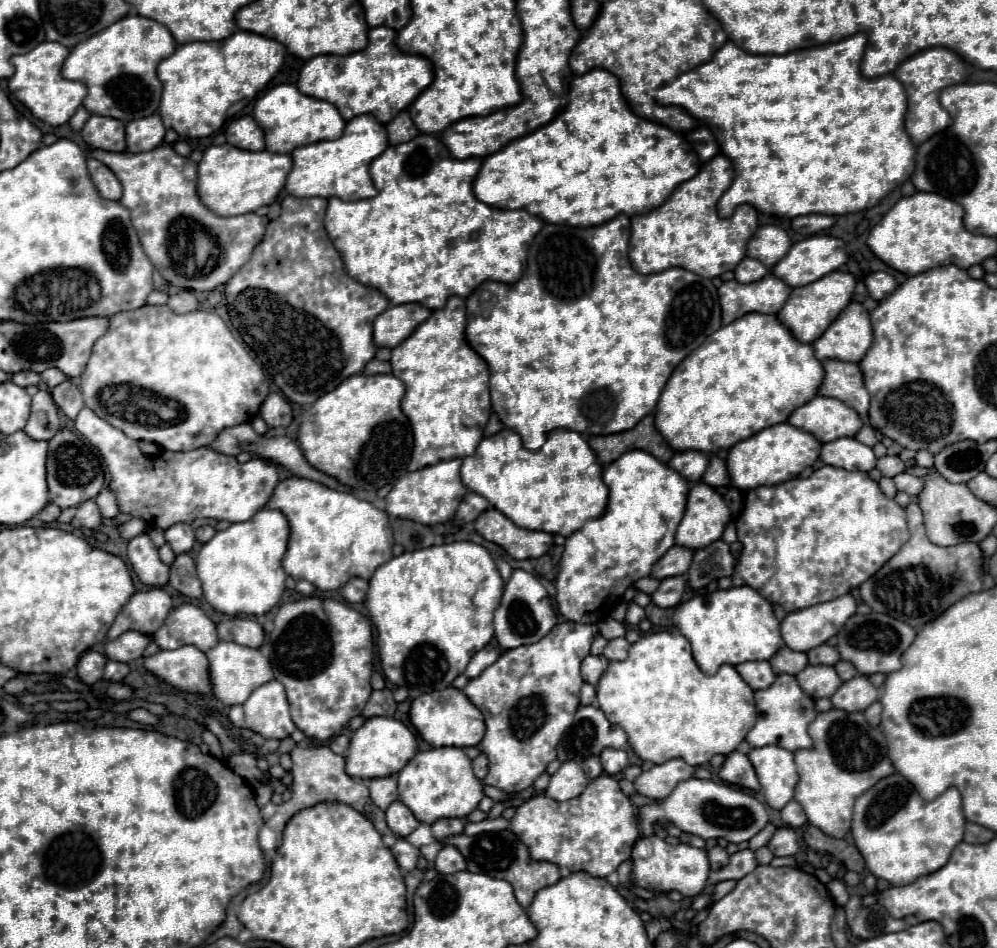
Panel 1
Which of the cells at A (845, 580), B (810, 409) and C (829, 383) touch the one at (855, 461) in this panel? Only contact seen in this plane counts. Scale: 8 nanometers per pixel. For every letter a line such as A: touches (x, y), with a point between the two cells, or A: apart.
A: touches (845, 468)
B: touches (839, 438)
C: apart

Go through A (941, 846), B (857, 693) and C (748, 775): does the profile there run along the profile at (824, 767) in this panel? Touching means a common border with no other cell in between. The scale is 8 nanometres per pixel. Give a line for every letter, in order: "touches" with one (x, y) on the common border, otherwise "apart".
A: touches (862, 794)
B: touches (848, 710)
C: apart

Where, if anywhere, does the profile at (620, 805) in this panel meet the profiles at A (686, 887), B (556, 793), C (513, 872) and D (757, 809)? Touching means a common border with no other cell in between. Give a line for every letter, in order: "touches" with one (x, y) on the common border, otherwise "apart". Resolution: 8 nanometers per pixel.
A: touches (633, 846)
B: touches (568, 798)
C: touches (529, 851)
D: touches (638, 821)

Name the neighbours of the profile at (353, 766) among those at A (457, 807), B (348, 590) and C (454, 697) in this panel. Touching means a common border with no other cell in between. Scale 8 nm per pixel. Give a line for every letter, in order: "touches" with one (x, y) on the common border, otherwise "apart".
A: touches (407, 762)
B: apart
C: touches (415, 732)

